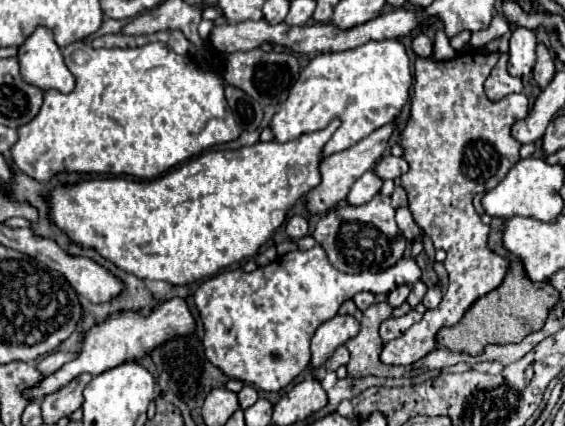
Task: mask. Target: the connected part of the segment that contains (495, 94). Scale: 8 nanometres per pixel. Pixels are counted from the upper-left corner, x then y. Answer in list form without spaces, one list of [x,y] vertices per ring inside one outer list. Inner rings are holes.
[[[502,54],[498,64],[494,66],[494,70],[484,82],[484,90],[490,100],[500,100],[512,92],[522,92],[522,80],[510,76],[506,64],[508,64],[508,54]]]

